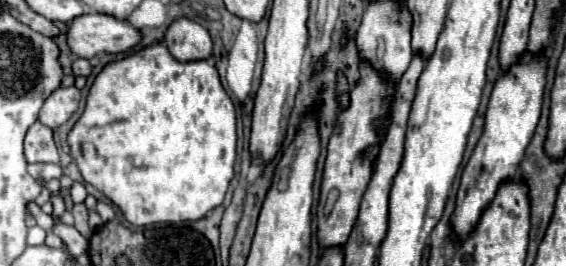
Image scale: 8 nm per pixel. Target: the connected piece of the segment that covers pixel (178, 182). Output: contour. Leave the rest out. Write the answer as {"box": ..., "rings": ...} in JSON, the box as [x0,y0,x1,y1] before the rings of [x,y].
{"box":[68,18,236,226],"rings":[[[176,18],[168,26],[168,30],[164,34],[164,42],[150,44],[150,46],[138,50],[138,52],[128,54],[126,58],[120,58],[120,60],[114,60],[114,62],[106,64],[102,68],[102,72],[96,76],[96,80],[94,80],[90,92],[88,92],[86,108],[84,108],[82,116],[78,118],[78,122],[74,124],[74,128],[68,134],[70,156],[78,164],[82,178],[88,184],[92,184],[94,188],[98,188],[100,192],[104,192],[122,210],[124,218],[130,224],[134,224],[134,226],[146,226],[146,224],[158,224],[158,222],[184,222],[184,220],[200,220],[200,218],[204,218],[204,216],[210,214],[212,208],[222,204],[224,194],[226,194],[226,190],[230,186],[230,180],[234,176],[234,162],[236,162],[236,110],[234,110],[234,104],[232,104],[230,96],[222,88],[222,82],[220,82],[216,66],[208,64],[208,60],[206,60],[206,58],[212,56],[212,40],[210,40],[208,30],[204,26],[200,26],[198,22],[192,22],[188,18]]]}

